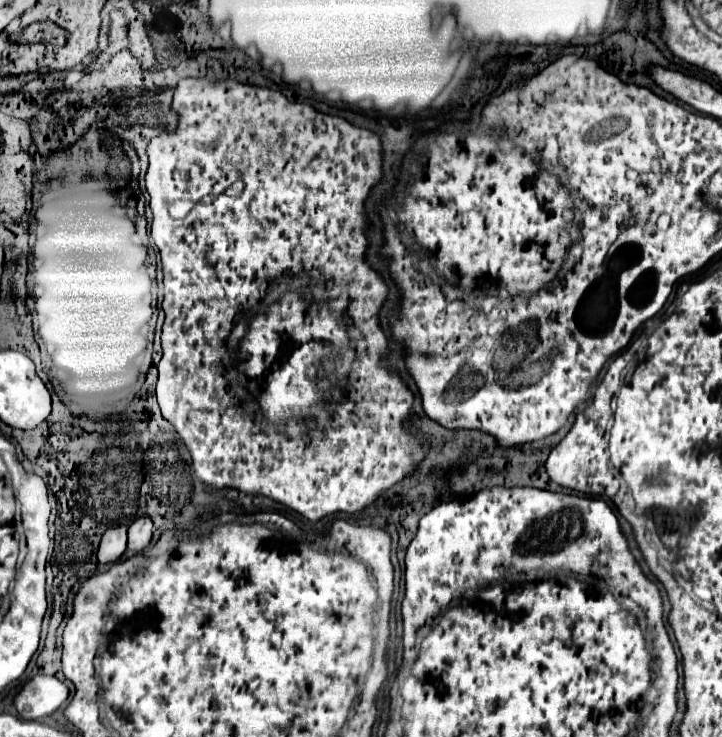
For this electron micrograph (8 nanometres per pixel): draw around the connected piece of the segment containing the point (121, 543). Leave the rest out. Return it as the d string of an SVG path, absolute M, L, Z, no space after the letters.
M112 527L106 529L100 541L100 549L98 549L98 561L100 563L114 563L122 557L122 553L126 551L126 527Z

